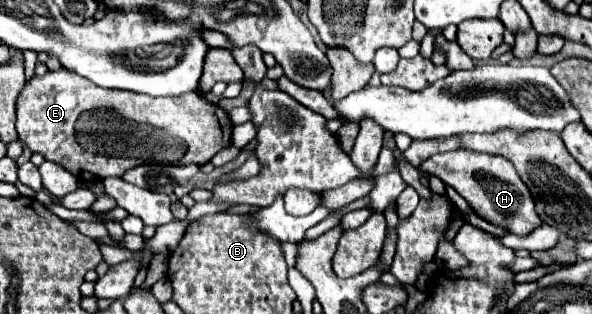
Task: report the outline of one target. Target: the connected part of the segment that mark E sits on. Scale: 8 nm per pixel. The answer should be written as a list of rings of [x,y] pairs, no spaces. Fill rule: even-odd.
[[[62,67],[26,81],[16,101],[16,131],[28,149],[62,165],[78,181],[92,183],[104,177],[122,177],[128,169],[144,163],[204,165],[230,145],[232,121],[224,109],[206,103],[198,93],[156,99],[102,89]]]

